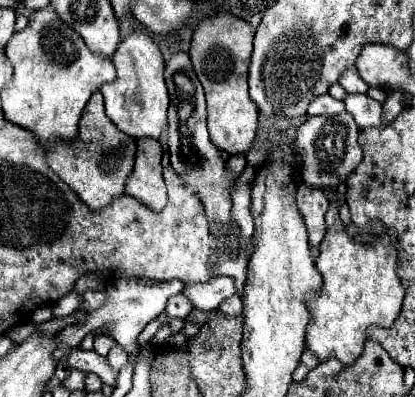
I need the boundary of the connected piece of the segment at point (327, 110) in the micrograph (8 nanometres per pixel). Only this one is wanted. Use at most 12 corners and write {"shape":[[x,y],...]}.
{"shape":[[328,93],[316,97],[308,115],[336,115],[344,111],[344,103]]}

